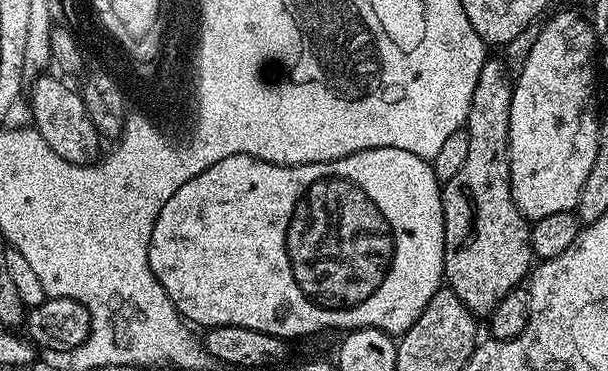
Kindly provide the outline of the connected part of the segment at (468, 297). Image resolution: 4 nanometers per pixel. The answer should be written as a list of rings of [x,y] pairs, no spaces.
[[[486,57],[479,72],[479,84],[475,84],[475,92],[471,96],[471,108],[467,119],[470,140],[467,160],[454,178],[444,183],[441,192],[445,221],[444,281],[448,289],[453,290],[455,296],[463,300],[463,304],[467,304],[474,316],[492,314],[499,300],[507,296],[507,292],[522,285],[530,277],[531,267],[535,262],[535,255],[529,243],[531,222],[517,207],[513,199],[513,186],[509,182],[509,125],[514,83],[511,81],[508,65],[500,57],[497,58]]]

